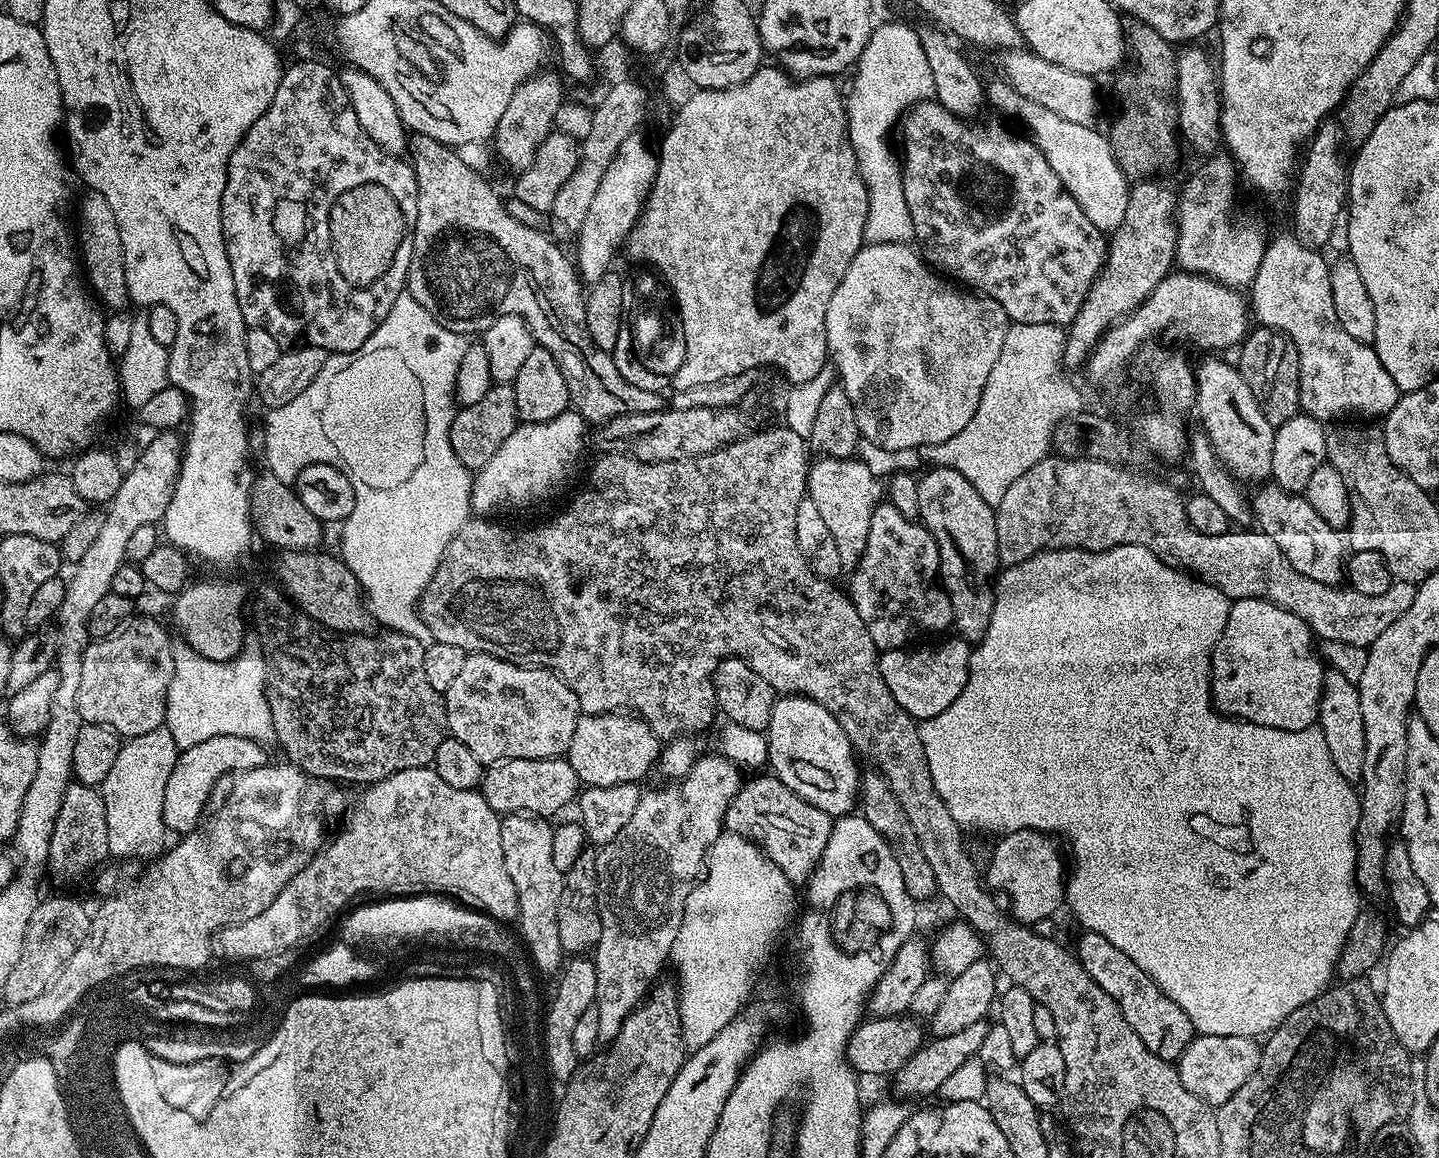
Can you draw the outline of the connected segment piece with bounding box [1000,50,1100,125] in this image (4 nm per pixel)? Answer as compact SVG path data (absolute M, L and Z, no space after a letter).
M1008 50L1001 56L1004 56L1000 60L1003 79L1012 84L1018 94L1030 98L1030 102L1038 102L1038 106L1044 106L1046 110L1054 110L1054 114L1066 118L1066 122L1093 123L1092 119L1100 108L1097 81L1093 77L1052 64L1031 50Z

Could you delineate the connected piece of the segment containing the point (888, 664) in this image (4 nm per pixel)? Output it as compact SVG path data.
M963 638L955 639L944 640L941 644L932 644L929 648L905 646L889 648L880 652L880 669L886 687L890 689L890 694L894 694L898 706L902 706L902 710L906 710L906 714L910 714L912 719L917 722L923 722L942 714L942 710L946 710L946 706L950 706L950 702L954 702L954 698L958 698L958 694L962 694L962 690L966 686L973 649L970 647L969 641Z

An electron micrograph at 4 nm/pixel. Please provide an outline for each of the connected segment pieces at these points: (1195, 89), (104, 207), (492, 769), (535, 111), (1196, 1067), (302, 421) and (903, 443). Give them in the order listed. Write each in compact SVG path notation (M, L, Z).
M1196 42L1181 47L1176 54L1178 66L1178 129L1179 135L1200 155L1207 158L1219 153L1222 148L1220 134L1220 85L1218 83L1218 68L1208 57L1208 52Z
M91 190L85 193L85 196L78 200L78 208L80 204L78 252L82 257L82 268L96 300L105 309L108 307L112 308L108 310L124 310L120 308L129 307L130 297L126 286L126 270L124 269L122 242L118 234L118 222L114 222L114 210L110 210L110 202L106 202L102 194Z
M565 757L546 759L510 758L489 765L481 780L480 793L498 814L524 813L551 817L579 795L580 781Z
M537 74L520 83L518 90L514 90L510 98L510 106L506 106L502 118L498 118L498 126L494 133L494 152L512 174L524 172L530 166L530 162L534 162L538 146L542 146L542 142L553 132L555 114L560 104L566 100L564 88L560 85L561 77L544 75Z
M1197 1035L1176 1062L1179 1080L1186 1090L1217 1108L1257 1069L1262 1048L1255 1037L1244 1035Z
M402 294L396 299L394 306L390 306L390 314L386 314L384 321L376 327L374 334L370 334L370 338L358 351L337 352L329 355L322 370L318 370L318 378L314 378L314 382L310 382L310 386L306 390L302 390L302 394L298 394L298 398L294 398L294 402L286 402L286 406L271 409L267 413L268 424L263 425L266 446L262 453L262 459L268 463L265 464L267 471L272 472L274 478L295 485L298 474L311 464L329 464L342 470L342 474L346 474L346 478L350 478L350 486L354 486L354 510L350 510L348 517L342 521L344 565L351 570L354 578L358 578L373 621L381 629L389 632L401 632L425 646L431 644L433 639L430 630L424 624L424 619L420 617L420 609L417 607L420 603L420 595L426 590L430 578L434 578L434 570L438 570L446 546L450 546L454 534L458 534L458 530L468 521L472 512L474 476L466 466L462 466L462 462L458 462L458 454L454 454L454 450L450 446L450 434L448 433L452 425L452 417L458 411L456 402L458 366L462 366L462 354L466 354L468 345L469 341L461 333L446 330L446 326L442 326L424 307L418 302L414 302L412 296Z
M865 243L854 258L854 262L850 262L850 270L846 270L842 282L838 282L838 290L834 290L834 298L830 298L830 306L826 306L828 355L835 367L839 387L846 390L846 398L850 398L850 406L854 406L854 418L858 418L861 437L867 443L869 440L870 443L877 444L888 452L904 452L907 448L920 448L923 444L925 446L941 444L954 438L954 434L958 434L958 430L962 430L962 426L966 426L966 422L970 422L970 418L974 418L978 410L978 402L982 398L986 378L990 378L990 370L994 370L994 362L998 362L998 353L1002 350L1002 342L1006 342L1009 327L1010 321L1006 310L1002 310L998 302L994 302L988 296L973 294L949 282L941 273L925 263L921 253L915 247L908 244Z

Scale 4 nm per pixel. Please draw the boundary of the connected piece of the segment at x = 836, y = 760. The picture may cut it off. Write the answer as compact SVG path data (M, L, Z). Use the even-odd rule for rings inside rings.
M805 696L779 697L772 707L766 735L769 767L788 789L833 818L855 809L861 777L856 752L838 720L824 706Z

